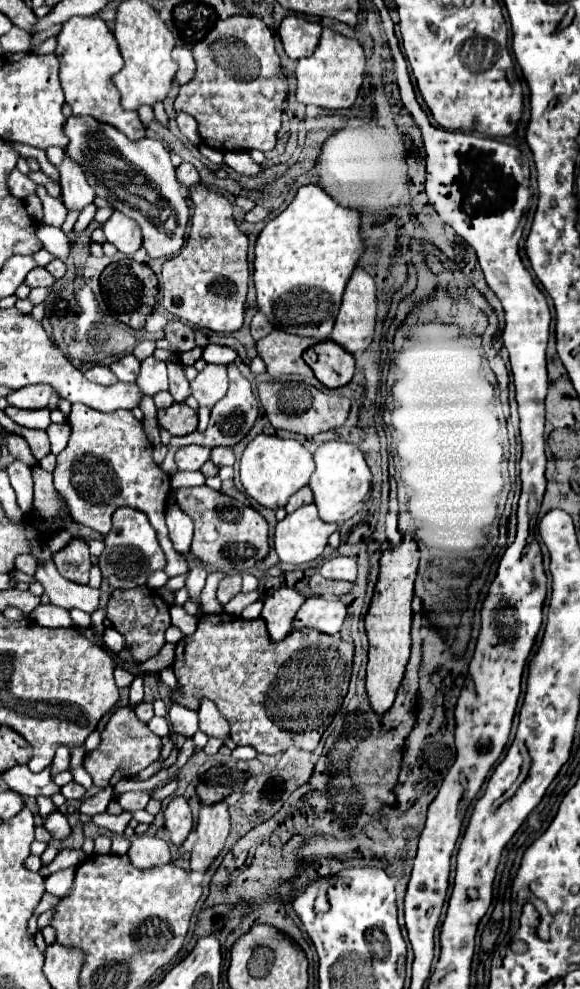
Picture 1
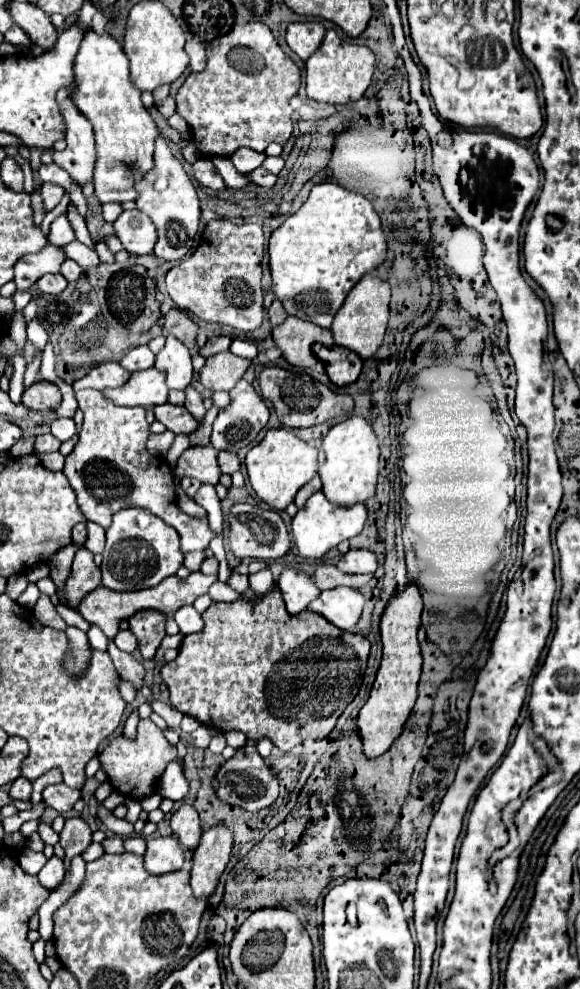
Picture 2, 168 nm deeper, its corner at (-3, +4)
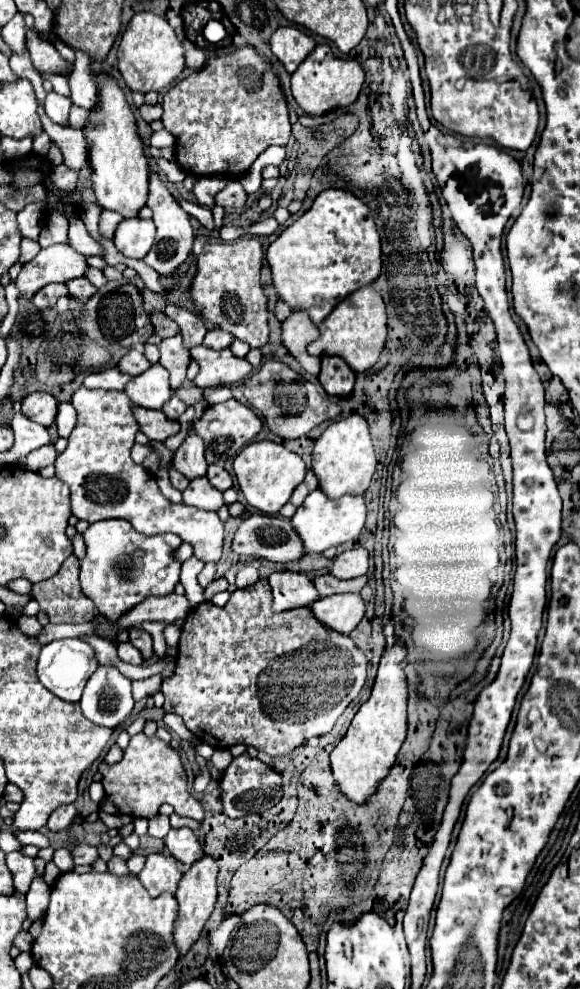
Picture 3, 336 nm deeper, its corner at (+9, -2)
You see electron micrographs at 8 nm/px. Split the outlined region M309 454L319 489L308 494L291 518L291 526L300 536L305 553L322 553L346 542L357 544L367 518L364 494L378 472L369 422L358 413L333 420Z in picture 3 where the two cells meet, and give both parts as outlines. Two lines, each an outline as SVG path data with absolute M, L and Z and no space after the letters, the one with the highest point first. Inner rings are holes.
M358 413L333 420L309 452L311 470L314 471L321 489L329 499L341 496L364 495L375 473L378 472L376 447L373 443L369 422Z
M316 489L308 494L301 506L297 507L291 518L291 526L300 536L305 553L322 553L327 548L338 547L346 542L357 544L365 528L366 509L364 495L347 494L333 500L321 489Z

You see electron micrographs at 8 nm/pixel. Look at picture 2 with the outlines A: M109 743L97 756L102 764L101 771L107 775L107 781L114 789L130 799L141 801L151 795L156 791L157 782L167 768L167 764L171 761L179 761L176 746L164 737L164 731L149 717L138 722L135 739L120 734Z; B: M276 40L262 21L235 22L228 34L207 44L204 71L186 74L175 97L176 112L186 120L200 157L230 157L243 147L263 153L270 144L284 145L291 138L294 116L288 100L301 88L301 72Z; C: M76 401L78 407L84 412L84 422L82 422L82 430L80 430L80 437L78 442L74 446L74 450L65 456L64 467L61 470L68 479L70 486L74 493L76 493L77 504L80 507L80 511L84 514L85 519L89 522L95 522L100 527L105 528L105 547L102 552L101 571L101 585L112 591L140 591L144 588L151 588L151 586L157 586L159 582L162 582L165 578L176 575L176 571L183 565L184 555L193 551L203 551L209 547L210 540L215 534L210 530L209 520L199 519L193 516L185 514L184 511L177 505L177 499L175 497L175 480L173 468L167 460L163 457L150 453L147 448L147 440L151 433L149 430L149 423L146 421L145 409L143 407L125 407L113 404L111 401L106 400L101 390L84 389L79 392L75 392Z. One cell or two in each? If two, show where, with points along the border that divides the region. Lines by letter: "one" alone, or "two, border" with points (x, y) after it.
A: one
B: one
C: two, border (105, 529), (120, 509), (146, 508), (175, 529), (179, 550), (183, 555)

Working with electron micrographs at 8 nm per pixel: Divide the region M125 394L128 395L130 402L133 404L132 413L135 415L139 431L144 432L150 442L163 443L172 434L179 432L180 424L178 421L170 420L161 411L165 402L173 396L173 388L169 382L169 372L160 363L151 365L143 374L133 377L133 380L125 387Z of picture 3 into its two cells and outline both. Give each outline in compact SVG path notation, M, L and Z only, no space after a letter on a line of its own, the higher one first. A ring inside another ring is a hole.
M160 363L151 365L143 374L133 377L125 387L125 394L135 406L161 410L173 396L169 372Z
M132 405L132 409L139 431L144 432L150 442L163 443L180 430L178 421L170 420L161 410L151 410L135 405Z

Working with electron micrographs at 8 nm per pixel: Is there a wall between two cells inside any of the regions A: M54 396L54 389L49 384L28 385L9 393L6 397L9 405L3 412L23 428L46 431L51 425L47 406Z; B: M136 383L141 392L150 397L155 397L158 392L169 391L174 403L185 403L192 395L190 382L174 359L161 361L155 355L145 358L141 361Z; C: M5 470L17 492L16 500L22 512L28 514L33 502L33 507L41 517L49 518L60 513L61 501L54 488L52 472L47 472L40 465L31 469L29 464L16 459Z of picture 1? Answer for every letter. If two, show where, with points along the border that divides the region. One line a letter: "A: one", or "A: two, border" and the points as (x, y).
A: two, border (9, 405), (22, 409), (46, 408)
B: two, border (166, 361), (167, 376), (168, 390)
C: two, border (32, 469), (33, 485), (33, 501)

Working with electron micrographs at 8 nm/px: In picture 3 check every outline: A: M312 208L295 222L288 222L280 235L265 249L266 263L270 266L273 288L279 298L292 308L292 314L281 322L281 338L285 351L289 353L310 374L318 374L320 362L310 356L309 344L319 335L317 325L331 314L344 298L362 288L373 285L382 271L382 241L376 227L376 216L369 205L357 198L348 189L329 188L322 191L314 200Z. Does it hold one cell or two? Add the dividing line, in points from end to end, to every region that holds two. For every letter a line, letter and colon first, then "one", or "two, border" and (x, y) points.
A: two, border (293, 311), (303, 311), (316, 325)

